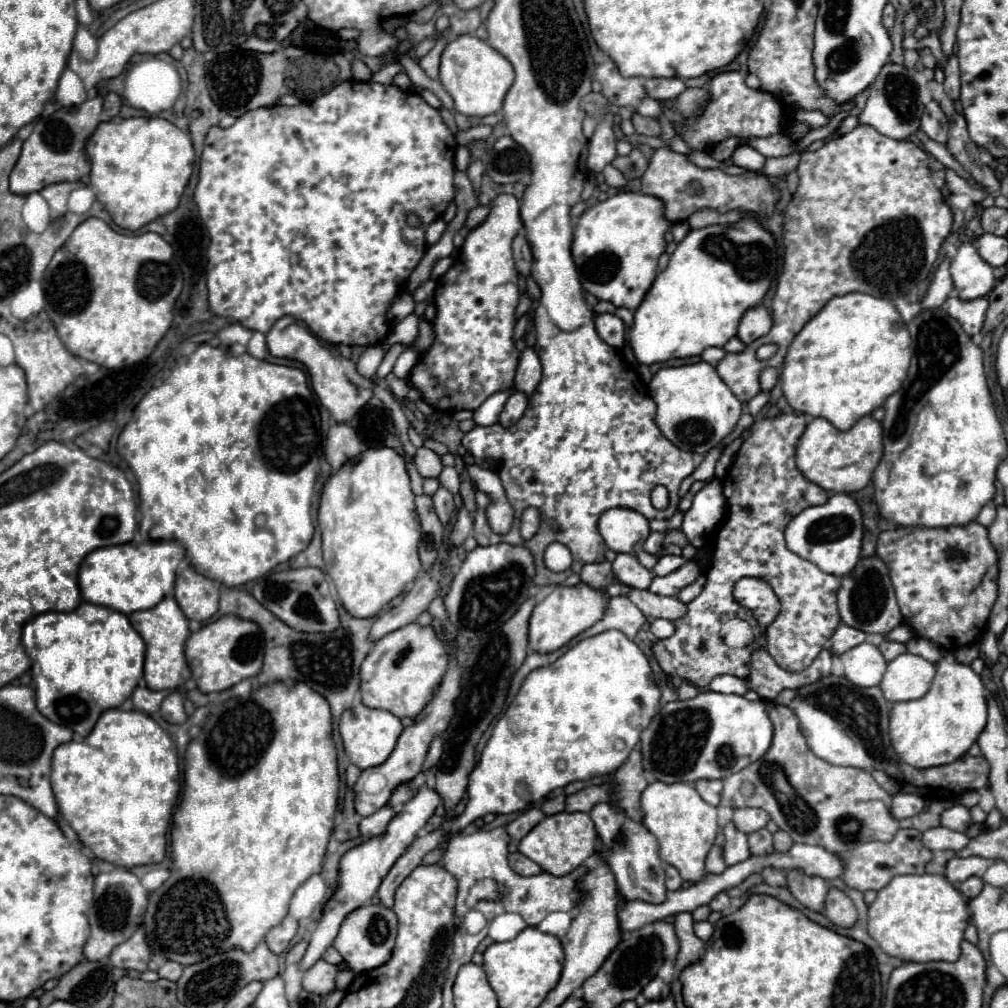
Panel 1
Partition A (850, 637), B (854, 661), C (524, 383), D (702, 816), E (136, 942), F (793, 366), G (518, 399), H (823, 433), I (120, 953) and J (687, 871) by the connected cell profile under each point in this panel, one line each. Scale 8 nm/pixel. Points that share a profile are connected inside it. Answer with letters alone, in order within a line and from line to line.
A
B
C
D J
E I
F
G
H

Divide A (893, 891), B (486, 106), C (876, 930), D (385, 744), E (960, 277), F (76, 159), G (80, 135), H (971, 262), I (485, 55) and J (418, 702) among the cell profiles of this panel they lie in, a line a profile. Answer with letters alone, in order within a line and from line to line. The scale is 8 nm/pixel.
A C
B I
D
E H
F G
J

